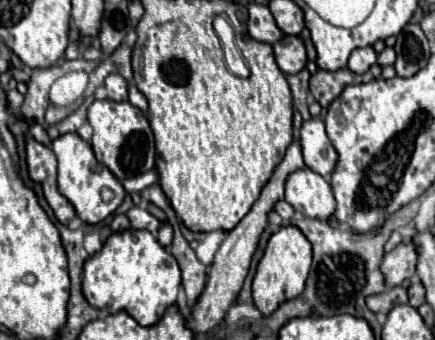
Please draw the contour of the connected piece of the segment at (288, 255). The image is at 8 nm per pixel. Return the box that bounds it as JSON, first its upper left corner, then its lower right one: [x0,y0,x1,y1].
[253,226,311,316]

